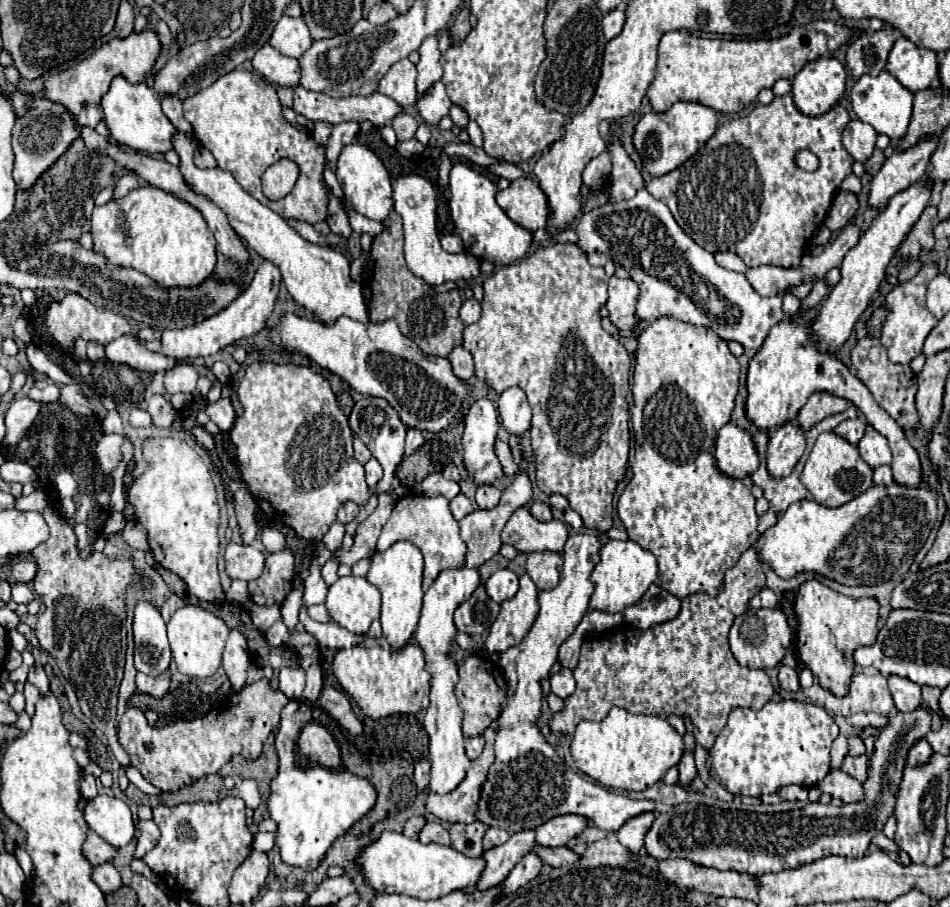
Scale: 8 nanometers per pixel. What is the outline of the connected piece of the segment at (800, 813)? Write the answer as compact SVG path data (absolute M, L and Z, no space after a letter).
M917 707L909 713L897 711L897 715L889 717L887 725L877 733L875 751L869 757L869 775L863 783L863 801L843 803L839 807L807 803L801 809L779 815L681 803L659 813L645 837L645 849L659 859L685 857L703 867L715 867L719 871L735 869L751 875L797 869L829 855L843 855L851 859L863 857L871 845L871 839L883 829L887 817L895 809L895 795L899 791L907 753L927 735L931 721L933 717L927 707Z

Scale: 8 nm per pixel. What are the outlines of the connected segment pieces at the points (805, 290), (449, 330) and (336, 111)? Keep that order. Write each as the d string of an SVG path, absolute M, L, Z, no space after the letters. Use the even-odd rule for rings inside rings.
M639 189L639 193L629 201L607 203L589 213L583 213L575 225L575 231L577 247L583 253L599 251L613 255L613 261L631 273L631 279L641 289L637 301L637 315L641 321L651 323L659 317L675 317L691 325L711 327L721 339L737 341L745 349L759 349L771 327L785 317L781 309L783 295L798 294L803 301L815 285L815 279L811 279L789 287L786 293L779 291L777 295L761 297L743 273L723 269L717 265L711 253L685 235L667 205L651 197L647 189ZM645 251L651 253L655 267L661 265L661 279L643 269L641 253Z
M391 211L389 219L383 221L385 231L375 237L371 253L363 275L363 295L373 323L383 323L383 319L393 319L405 337L411 337L425 355L447 357L457 345L463 343L463 321L459 319L461 297L459 291L435 293L431 285L415 277L403 257L403 227L401 217Z
M297 87L295 95L293 95L293 111L307 117L309 121L327 121L329 125L341 123L341 121L363 121L369 119L373 125L383 127L383 125L391 125L393 117L397 117L399 113L403 113L405 109L393 101L391 97L375 91L367 97L347 97L347 99L335 99L329 97L325 93L315 93L315 91L307 91L305 87Z

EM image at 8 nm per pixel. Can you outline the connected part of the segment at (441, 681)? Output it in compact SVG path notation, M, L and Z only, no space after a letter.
M461 567L461 569L443 571L435 579L435 583L425 591L423 611L421 611L419 627L415 633L417 645L421 647L421 651L425 655L425 667L431 673L429 707L427 707L423 725L425 725L425 731L429 735L429 741L431 741L431 749L429 749L431 783L429 783L429 789L433 793L439 793L439 795L453 791L463 781L467 767L471 765L471 761L465 755L465 739L461 733L463 711L461 711L457 697L455 697L455 685L459 681L459 675L457 675L457 665L451 657L451 651L453 651L453 641L455 641L455 633L457 633L457 627L453 623L453 613L463 601L467 601L471 597L471 593L477 587L479 587L477 569Z

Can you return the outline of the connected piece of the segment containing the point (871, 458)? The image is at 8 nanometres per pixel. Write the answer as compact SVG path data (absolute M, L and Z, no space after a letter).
M867 425L863 439L859 441L859 455L869 467L879 467L879 465L889 465L891 463L891 449L887 439L871 425Z

